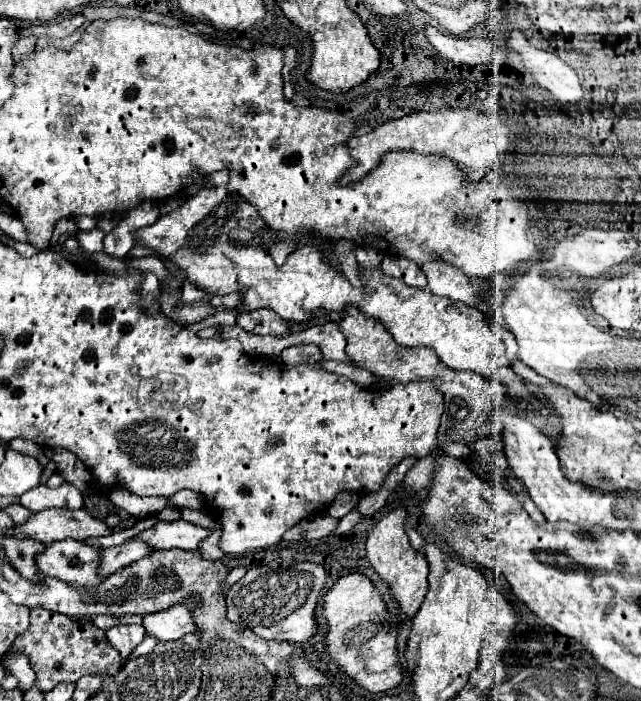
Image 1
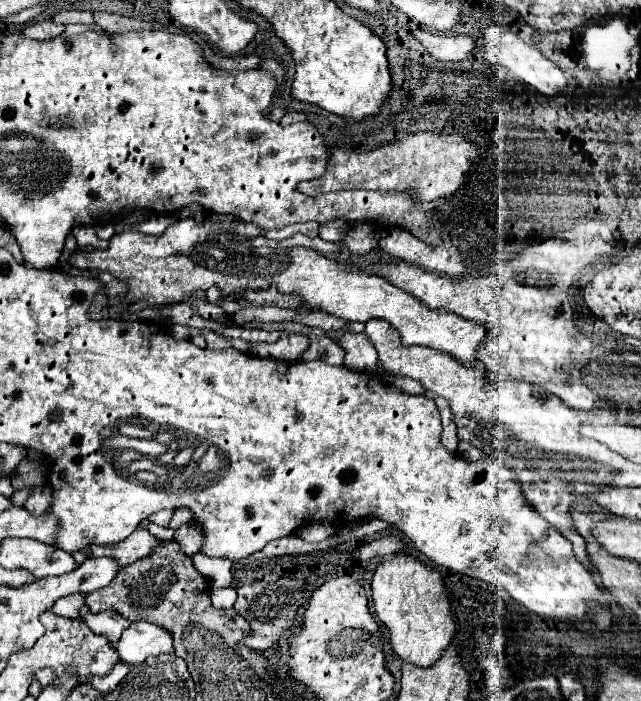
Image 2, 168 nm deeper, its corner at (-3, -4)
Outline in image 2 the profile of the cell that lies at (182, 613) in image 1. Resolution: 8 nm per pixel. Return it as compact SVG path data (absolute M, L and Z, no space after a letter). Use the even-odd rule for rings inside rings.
M145 620L133 622L117 642L115 650L119 652L119 662L125 664L141 664L149 656L159 656L165 652L173 652L171 634L155 624L147 624Z

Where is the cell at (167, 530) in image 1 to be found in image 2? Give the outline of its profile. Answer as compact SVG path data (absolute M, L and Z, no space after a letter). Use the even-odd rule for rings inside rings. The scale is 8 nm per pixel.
M137 528L131 536L127 536L125 540L117 542L117 544L109 544L109 546L89 546L85 550L81 550L87 558L99 558L99 556L107 556L113 560L119 560L119 568L147 556L157 544L161 544L161 540L153 538L145 528Z

